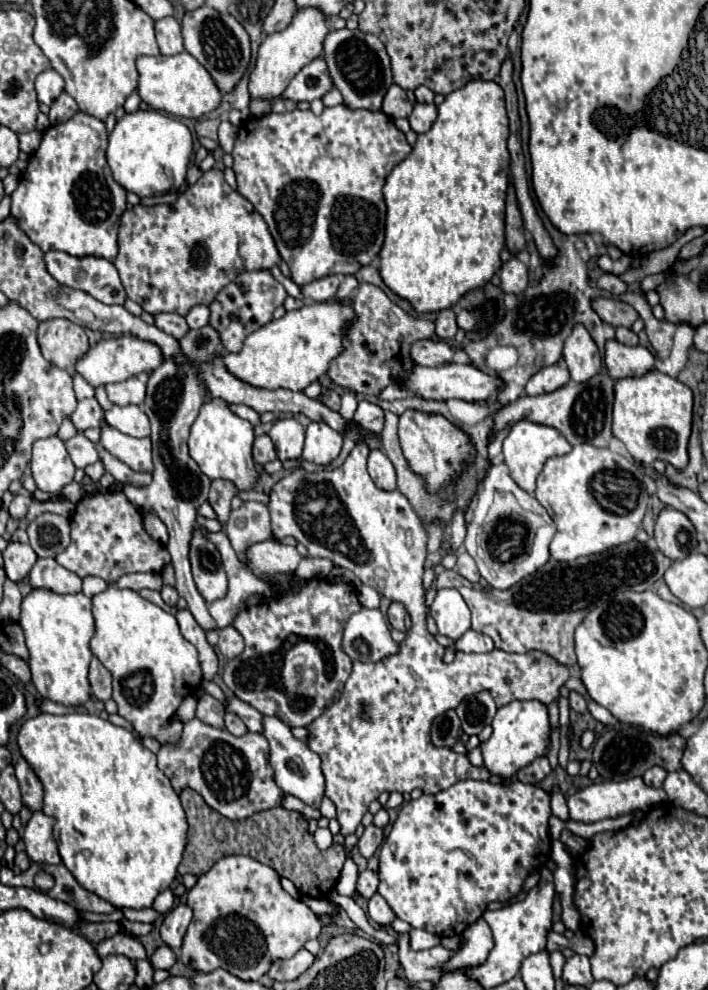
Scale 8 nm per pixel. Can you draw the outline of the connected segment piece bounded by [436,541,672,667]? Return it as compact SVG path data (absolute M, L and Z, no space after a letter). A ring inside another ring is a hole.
M630 541L610 551L584 557L572 563L560 563L556 559L550 559L536 573L528 575L506 591L482 589L478 583L468 583L452 569L444 569L436 577L436 587L458 589L472 611L472 629L492 637L498 649L510 653L526 653L538 649L556 657L562 665L572 667L576 663L574 629L594 607L594 603L604 593L616 593L620 589L650 589L652 583L664 575L670 563L672 561L664 557L658 547Z

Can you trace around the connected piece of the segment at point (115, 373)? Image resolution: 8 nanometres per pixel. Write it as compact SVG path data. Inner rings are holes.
M122 335L122 337L114 337L114 339L108 339L108 341L98 341L98 343L90 345L86 355L76 361L74 373L82 375L92 387L102 387L102 385L108 385L108 383L126 381L128 377L138 375L142 371L152 373L162 363L164 363L164 357L162 357L158 345L148 343L148 341L140 341L132 335Z

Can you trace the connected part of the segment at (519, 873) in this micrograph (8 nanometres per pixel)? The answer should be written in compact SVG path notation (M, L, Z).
M466 779L466 781L458 781L456 785L452 785L446 791L438 791L434 795L424 793L420 799L406 803L400 813L398 819L392 825L390 835L386 837L382 849L380 849L380 885L378 885L378 893L386 899L386 903L390 905L390 909L396 913L398 919L410 923L414 929L424 929L428 933L434 933L438 937L452 937L452 935L460 935L468 925L472 925L476 919L482 917L482 913L486 911L486 905L490 901L510 901L512 897L516 897L522 891L522 885L526 881L526 877L538 869L542 869L548 859L550 859L550 833L548 833L548 819L550 819L550 795L536 787L536 785L526 785L520 781L514 781L510 787L504 785L492 785L488 781L476 781L476 779Z

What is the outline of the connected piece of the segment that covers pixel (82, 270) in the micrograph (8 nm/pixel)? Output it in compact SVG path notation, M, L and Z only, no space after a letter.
M48 251L48 253L44 253L44 263L46 263L46 271L60 285L84 291L106 305L124 305L124 301L126 301L126 293L120 283L120 275L116 273L116 267L106 259L96 259L96 257L82 257L80 259L80 257L62 253L62 251Z

